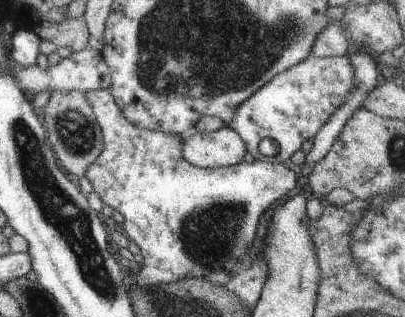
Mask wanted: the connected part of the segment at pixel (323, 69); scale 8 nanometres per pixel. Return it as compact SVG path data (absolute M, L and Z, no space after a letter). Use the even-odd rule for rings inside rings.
M348 54L342 57L327 58L307 55L305 60L279 72L267 84L261 86L259 90L238 104L237 108L233 110L233 118L229 120L226 127L234 130L241 137L246 152L249 152L255 160L264 160L270 163L281 163L283 160L287 160L293 152L299 149L303 140L311 139L317 129L327 122L331 112L337 106L341 106L345 96L349 96L349 92L353 92L353 68L351 68L348 57ZM264 138L277 142L277 153L272 157L261 155L257 150L259 142Z

